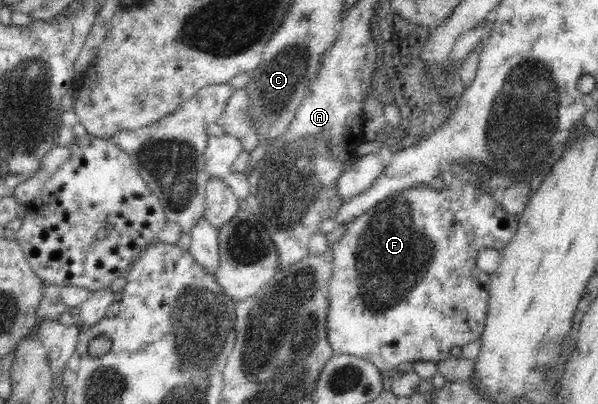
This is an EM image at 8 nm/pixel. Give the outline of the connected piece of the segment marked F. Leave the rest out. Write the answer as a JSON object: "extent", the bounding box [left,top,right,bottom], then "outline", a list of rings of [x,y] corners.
{"extent":[325,185,518,374],"outline":[[[431,185],[414,186],[402,192],[390,195],[369,208],[360,216],[353,218],[346,226],[346,234],[337,244],[334,244],[334,260],[332,260],[332,278],[329,282],[330,304],[327,310],[327,319],[325,324],[326,338],[330,345],[332,355],[354,356],[363,359],[374,365],[381,374],[386,374],[391,370],[396,370],[397,366],[403,362],[432,361],[438,362],[449,358],[449,348],[452,346],[464,346],[469,342],[478,340],[482,334],[485,321],[487,300],[490,290],[490,275],[480,272],[476,268],[476,253],[485,246],[494,246],[494,248],[504,248],[510,240],[513,239],[517,229],[518,215],[512,216],[500,208],[497,203],[498,193],[484,193],[472,185],[456,185],[454,187],[445,187],[441,191],[435,191]]]}

